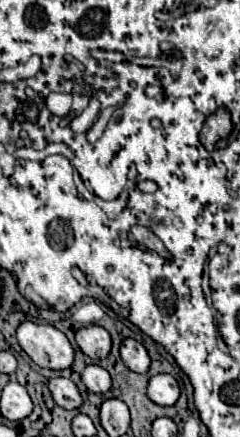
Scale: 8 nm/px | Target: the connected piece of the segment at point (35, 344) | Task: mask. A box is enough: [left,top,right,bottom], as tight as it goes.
[16,321,74,371]

